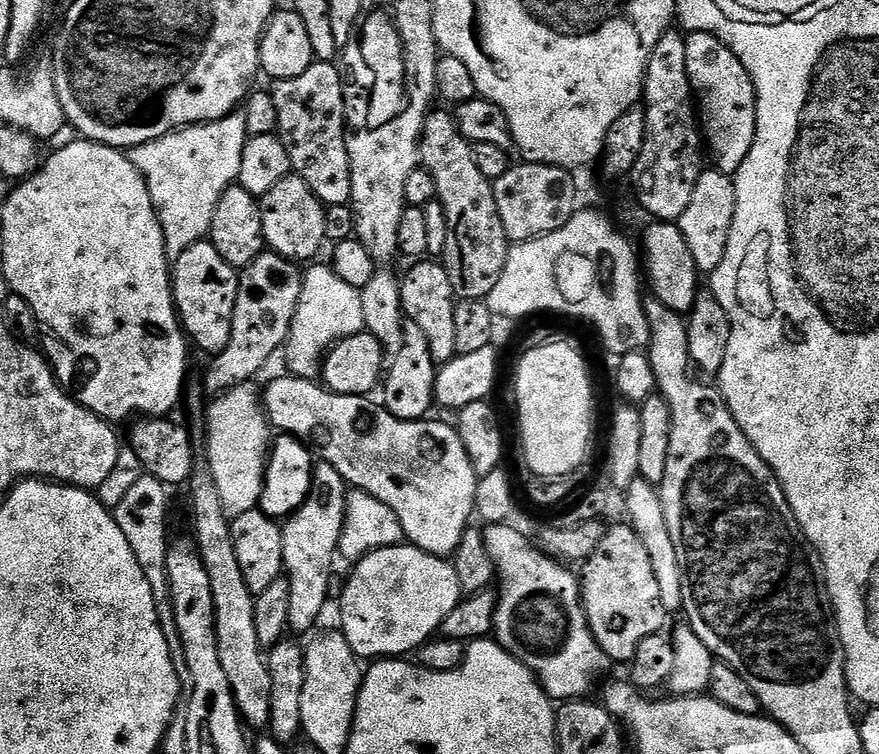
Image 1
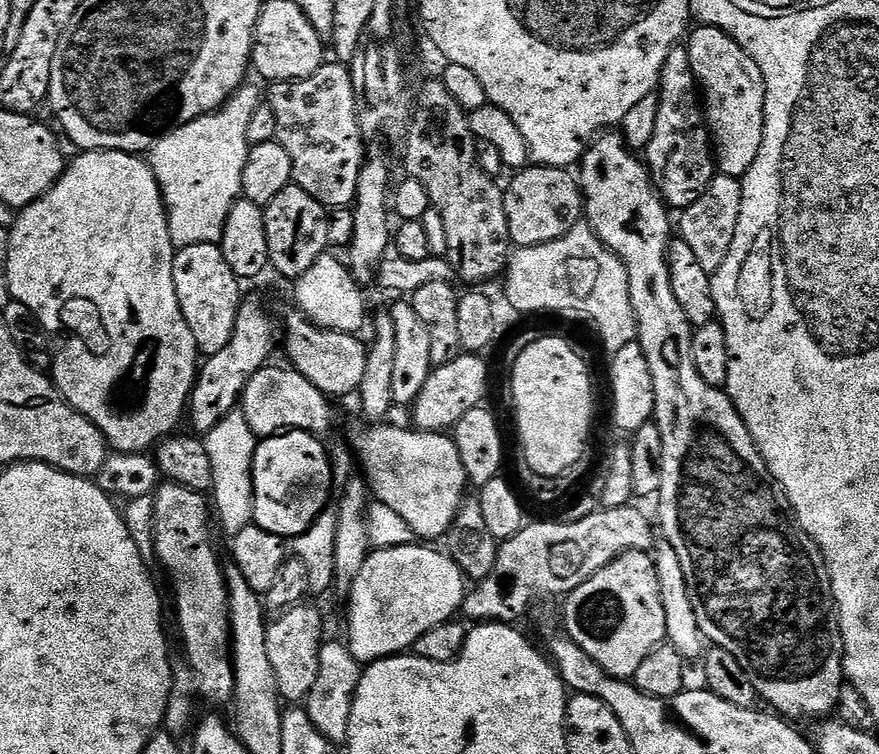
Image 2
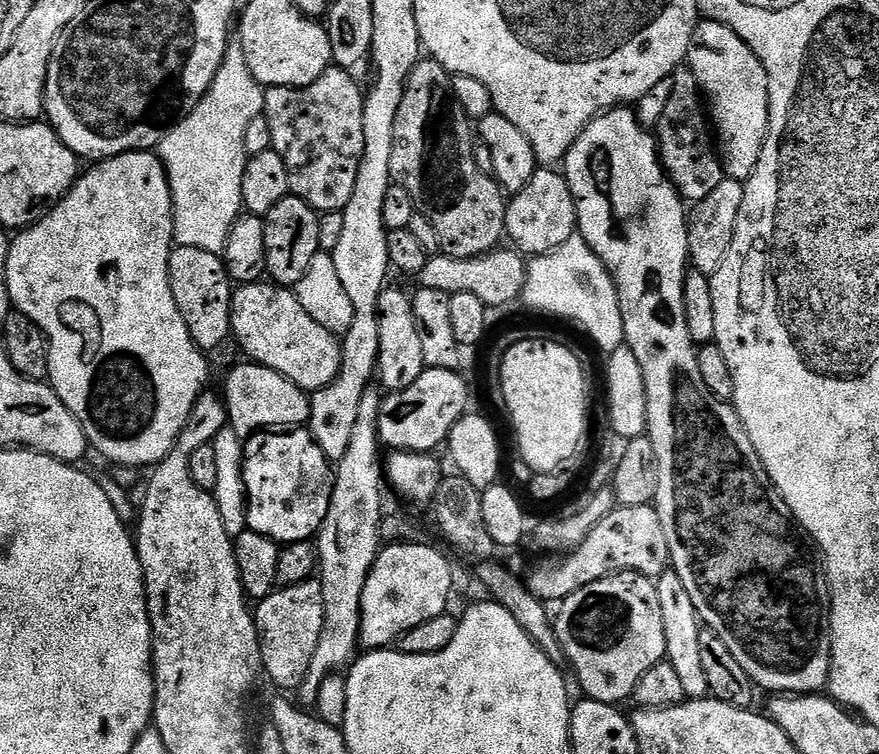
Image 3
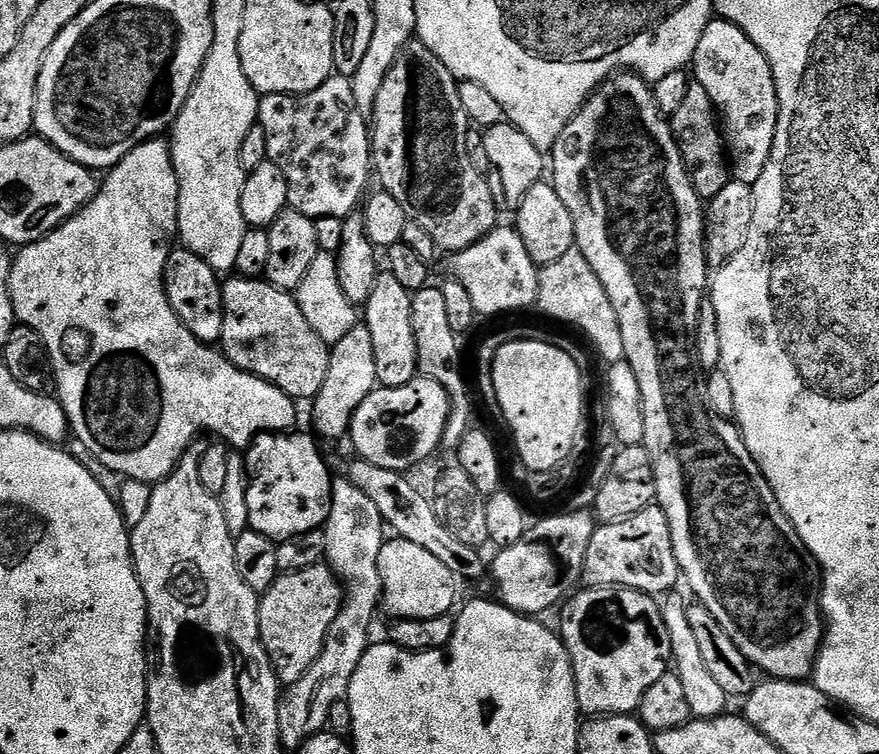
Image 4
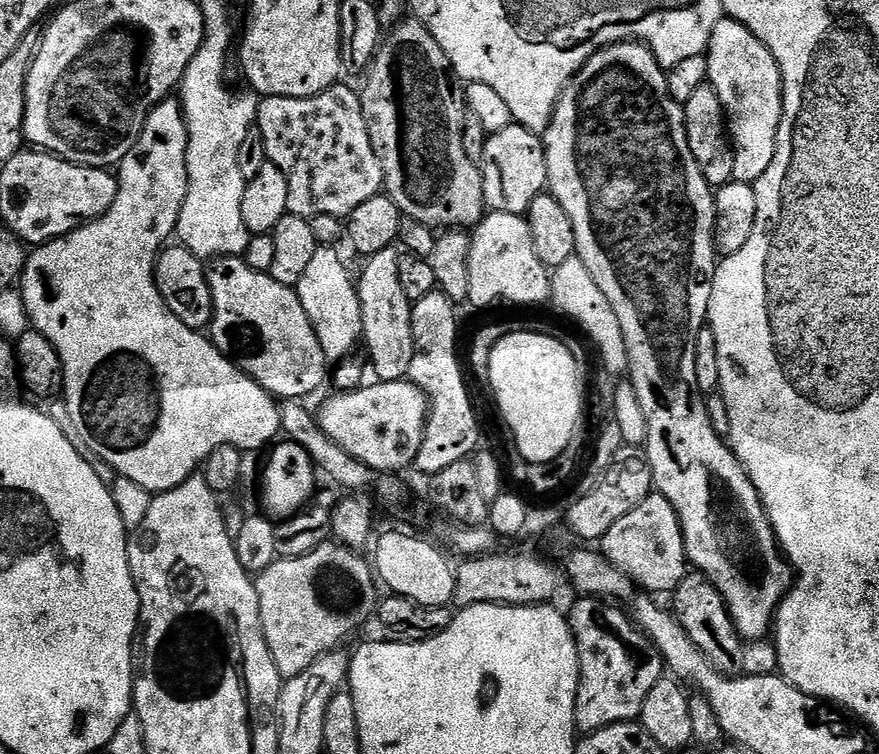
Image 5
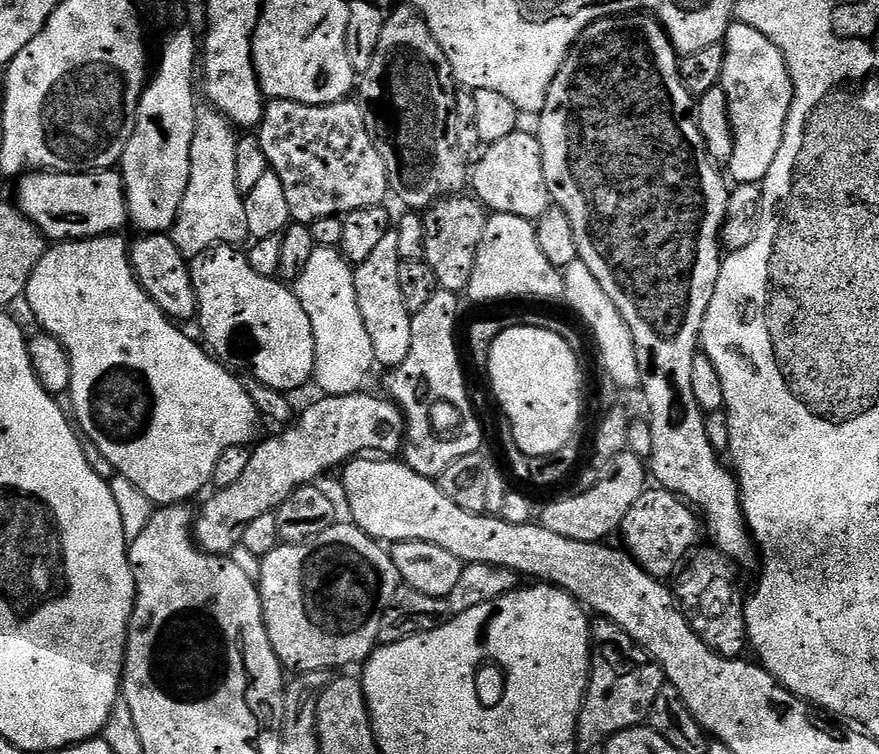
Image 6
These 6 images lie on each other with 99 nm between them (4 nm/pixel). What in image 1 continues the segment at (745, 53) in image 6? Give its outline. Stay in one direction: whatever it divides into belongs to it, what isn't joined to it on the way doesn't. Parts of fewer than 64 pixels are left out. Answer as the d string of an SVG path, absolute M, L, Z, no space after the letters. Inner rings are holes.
M688 32L686 36L686 74L698 109L698 123L706 141L706 152L720 172L735 177L746 162L756 137L756 87L746 74L746 66L717 36L710 32Z

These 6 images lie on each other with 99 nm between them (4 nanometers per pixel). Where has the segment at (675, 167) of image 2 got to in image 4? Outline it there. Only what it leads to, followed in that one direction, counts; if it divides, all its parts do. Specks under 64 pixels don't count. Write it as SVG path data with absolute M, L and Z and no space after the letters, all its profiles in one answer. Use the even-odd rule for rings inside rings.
M689 83L686 96L679 103L678 110L670 114L670 123L694 190L700 195L701 201L712 200L714 194L718 194L718 190L722 190L722 186L729 182L730 160L726 155L726 141L718 127L718 113L710 94L706 94L700 84Z

